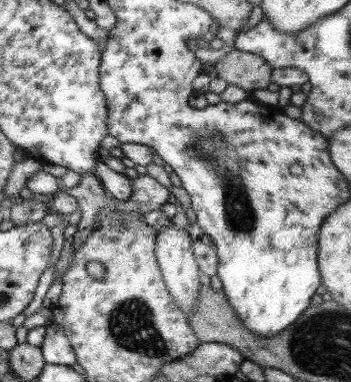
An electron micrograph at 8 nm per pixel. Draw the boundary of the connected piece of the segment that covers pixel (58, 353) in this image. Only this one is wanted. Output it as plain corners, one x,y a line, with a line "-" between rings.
50,322
44,327
45,336
39,345
39,350
45,364
71,366
75,363
75,353
63,332

